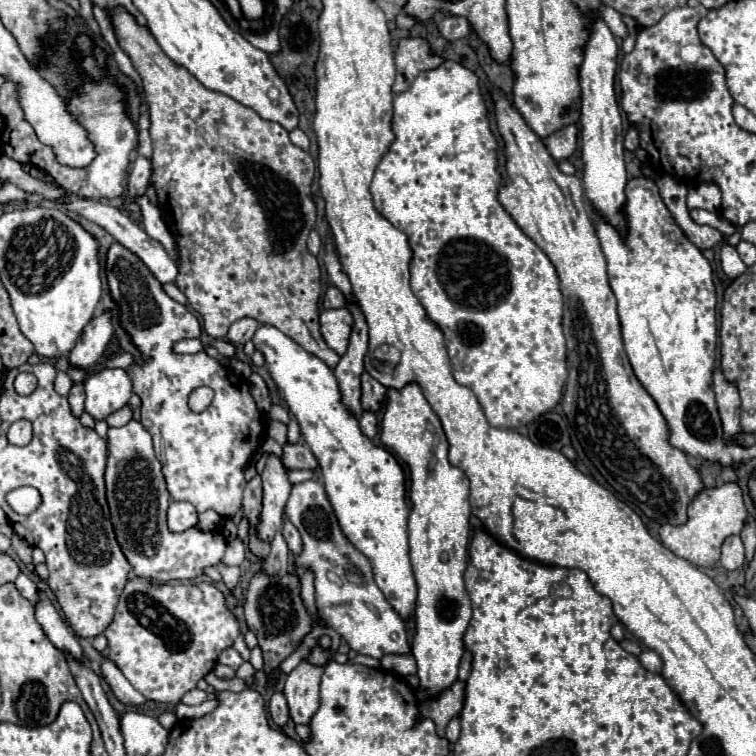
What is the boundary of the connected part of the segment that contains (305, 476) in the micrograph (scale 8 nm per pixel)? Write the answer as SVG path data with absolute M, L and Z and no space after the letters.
M290 470L288 472L288 478L292 484L296 482L306 482L306 480L312 480L318 476L318 470Z

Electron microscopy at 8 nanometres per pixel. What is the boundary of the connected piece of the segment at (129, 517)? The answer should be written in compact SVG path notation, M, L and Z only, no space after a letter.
M130 420L126 426L108 428L108 462L106 462L106 498L110 506L112 526L118 544L132 564L136 574L146 580L196 580L204 574L206 566L216 566L226 550L226 540L220 530L202 532L200 528L188 528L180 534L170 532L166 526L166 510L170 506L170 494L166 490L162 466L154 456L152 438L138 420Z

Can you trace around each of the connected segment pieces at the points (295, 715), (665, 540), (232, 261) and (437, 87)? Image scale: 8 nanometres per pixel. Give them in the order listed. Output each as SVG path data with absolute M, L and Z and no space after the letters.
M302 660L286 678L284 696L288 700L290 716L296 724L308 724L320 706L320 676L324 668Z
M722 484L710 490L702 490L692 504L688 506L688 522L684 526L670 526L664 524L660 528L660 540L662 544L672 550L676 556L686 558L694 566L714 566L720 560L720 546L728 536L740 534L744 528L744 520L748 516L742 490L738 484Z
M116 6L110 22L118 46L128 54L144 84L154 150L154 174L150 180L156 186L164 220L180 256L180 270L174 284L186 294L188 306L202 316L202 330L212 338L224 338L232 322L254 318L260 324L276 326L304 350L334 368L340 356L326 346L318 322L320 268L318 260L306 248L308 234L316 222L316 206L310 196L310 184L316 172L312 156L294 146L280 124L260 118L254 110L226 94L204 88L188 70L176 66L162 52L148 26L140 26L124 8Z
M446 60L442 66L438 66L436 70L428 70L422 72L414 84L402 92L394 96L394 114L392 114L392 130L394 130L394 142L390 144L388 152L382 156L376 174L372 178L370 184L370 192L372 192L372 200L374 200L374 208L386 218L390 220L398 230L402 230L408 236L410 248L412 248L412 260L410 260L410 286L412 292L416 294L416 298L420 300L420 304L426 310L426 316L442 330L444 338L446 338L446 350L448 350L448 358L452 362L452 372L454 372L454 380L466 388L470 388L490 426L494 428L520 428L526 426L530 422L534 422L538 416L542 416L544 412L552 410L560 398L562 398L562 388L564 382L568 378L568 370L566 370L566 338L562 332L562 292L560 292L560 284L558 284L558 276L556 276L556 268L554 264L548 260L548 256L518 228L518 224L512 220L512 216L502 208L502 204L498 202L498 190L500 190L500 172L498 172L498 142L490 130L490 120L488 120L488 108L486 102L482 98L480 92L480 84L478 84L478 76L464 68L458 62Z

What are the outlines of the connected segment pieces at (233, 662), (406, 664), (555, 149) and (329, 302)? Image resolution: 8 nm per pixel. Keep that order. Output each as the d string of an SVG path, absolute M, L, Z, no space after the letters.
M226 648L222 654L220 654L220 660L218 660L220 664L226 664L226 666L232 666L232 668L238 668L244 660L242 660L242 656L234 650L234 648Z
M388 654L380 660L380 664L382 664L382 668L394 670L402 676L416 674L416 660L412 654Z
M568 124L568 126L552 132L550 136L542 138L542 142L554 160L568 158L576 150L576 126Z
M330 286L326 290L326 294L324 294L322 306L324 308L342 308L342 306L346 306L346 298L344 298L344 294L336 286Z

